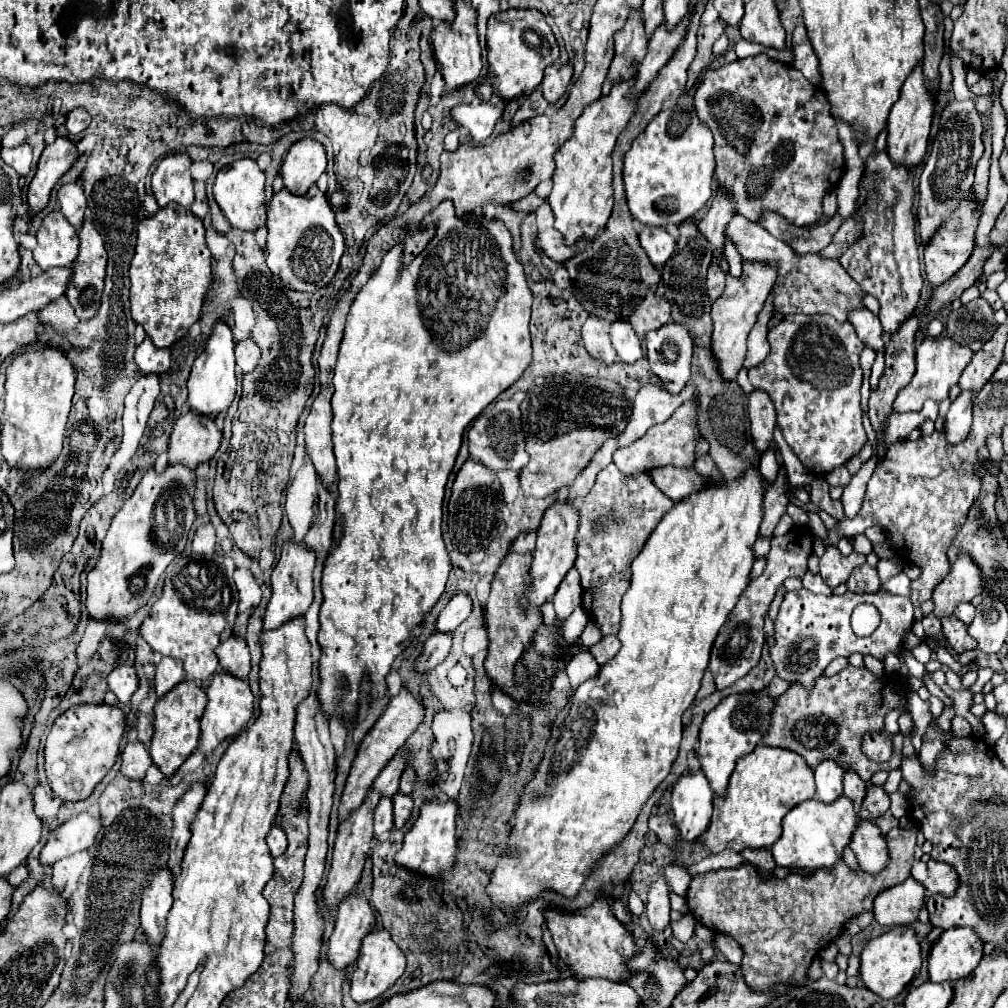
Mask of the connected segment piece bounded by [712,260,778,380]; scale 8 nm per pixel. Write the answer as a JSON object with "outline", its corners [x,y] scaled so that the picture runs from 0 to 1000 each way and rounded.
{"outline":[[[738,258],[738,270],[734,276],[722,274],[718,292],[706,302],[706,317],[708,317],[708,329],[706,329],[706,349],[714,359],[714,369],[718,375],[730,377],[730,369],[736,365],[740,355],[740,337],[744,327],[750,321],[752,312],[758,306],[758,300],[764,292],[764,286],[768,284],[772,276],[772,266],[768,262],[758,260],[742,260]]]}

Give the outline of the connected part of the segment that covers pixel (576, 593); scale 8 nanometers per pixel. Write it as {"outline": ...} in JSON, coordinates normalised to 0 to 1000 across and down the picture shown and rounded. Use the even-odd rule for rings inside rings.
{"outline":[[[565,565],[558,579],[554,581],[554,587],[550,589],[548,597],[550,597],[550,603],[552,603],[552,613],[556,617],[560,617],[567,607],[569,603],[575,601],[575,591],[577,591],[577,583],[575,583],[575,573],[573,573],[573,565]]]}

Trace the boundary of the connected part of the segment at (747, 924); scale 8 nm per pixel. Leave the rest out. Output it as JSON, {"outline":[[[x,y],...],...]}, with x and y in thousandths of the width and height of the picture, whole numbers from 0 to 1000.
{"outline":[[[885,821],[879,827],[879,837],[881,837],[881,859],[873,867],[861,867],[857,863],[845,863],[837,853],[829,855],[825,863],[808,863],[804,869],[794,869],[786,867],[778,873],[766,871],[762,875],[756,875],[750,867],[750,861],[746,857],[736,857],[732,861],[724,863],[708,863],[700,867],[690,867],[687,871],[687,877],[683,881],[683,901],[687,909],[710,925],[726,929],[738,942],[738,952],[734,956],[734,962],[738,966],[738,974],[748,982],[748,984],[762,984],[768,982],[770,978],[790,978],[790,976],[800,976],[802,960],[806,952],[812,948],[815,940],[819,940],[837,921],[837,917],[857,905],[865,903],[867,891],[903,869],[903,859],[907,855],[907,839],[909,839],[909,825],[905,823],[895,823],[895,821]]]}

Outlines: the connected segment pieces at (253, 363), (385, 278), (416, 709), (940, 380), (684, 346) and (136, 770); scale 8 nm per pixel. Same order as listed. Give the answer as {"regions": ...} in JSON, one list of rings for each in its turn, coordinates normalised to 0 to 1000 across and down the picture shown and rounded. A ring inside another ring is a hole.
{"regions":[[[[250,337],[236,341],[234,343],[234,365],[236,365],[236,369],[240,369],[240,371],[250,369],[256,363],[258,353],[260,353],[260,349]]],[[[440,198],[435,202],[419,220],[419,224],[433,222],[433,232],[425,240],[425,244],[407,260],[399,262],[401,244],[399,240],[387,248],[377,266],[369,272],[367,280],[355,290],[347,310],[345,319],[341,327],[341,337],[335,351],[335,361],[331,369],[331,393],[329,393],[329,437],[331,437],[331,450],[335,460],[335,498],[333,498],[333,524],[331,524],[331,546],[327,548],[321,567],[319,567],[319,589],[321,597],[317,603],[317,627],[315,637],[319,641],[319,655],[317,655],[317,681],[315,690],[319,696],[319,704],[325,710],[331,710],[333,706],[339,708],[341,714],[353,710],[355,706],[355,681],[361,669],[367,669],[369,675],[369,692],[377,694],[383,687],[383,669],[387,667],[387,661],[391,653],[399,647],[395,641],[407,631],[409,623],[419,617],[419,611],[435,597],[435,593],[440,589],[442,575],[446,569],[446,552],[442,548],[440,536],[438,536],[438,496],[440,496],[440,482],[444,478],[444,472],[450,464],[452,450],[458,440],[458,431],[462,423],[502,385],[506,385],[518,369],[528,359],[528,335],[526,335],[526,306],[528,306],[528,288],[524,286],[520,264],[510,252],[508,246],[508,232],[496,218],[486,218],[486,224],[478,220],[470,220],[470,212],[452,214],[450,204],[446,198]],[[427,296],[427,308],[421,310],[421,300]]],[[[399,683],[387,694],[381,708],[373,714],[369,724],[361,730],[361,734],[355,740],[355,748],[349,756],[349,762],[347,762],[347,768],[345,768],[345,774],[343,774],[343,782],[341,782],[339,792],[337,792],[337,802],[335,802],[335,813],[337,815],[347,812],[347,806],[351,806],[355,800],[359,800],[365,784],[369,782],[371,772],[377,768],[377,764],[383,760],[383,756],[389,754],[389,750],[403,736],[403,732],[413,724],[413,720],[419,716],[419,712],[421,712],[421,702],[409,692],[409,688],[403,683]]],[[[919,335],[911,345],[909,345],[909,371],[903,377],[899,385],[895,385],[887,397],[887,409],[909,409],[915,407],[915,401],[919,397],[935,399],[940,395],[940,389],[944,383],[950,381],[950,375],[954,367],[960,363],[964,357],[966,349],[960,343],[952,343],[944,339],[942,335]]],[[[663,319],[641,331],[641,353],[659,385],[673,391],[685,377],[688,335],[679,321]]],[[[129,736],[125,738],[123,746],[121,746],[121,758],[119,758],[119,766],[127,772],[127,774],[141,774],[145,764],[149,762],[151,752],[145,744],[145,740],[141,740],[139,736]]]]}

